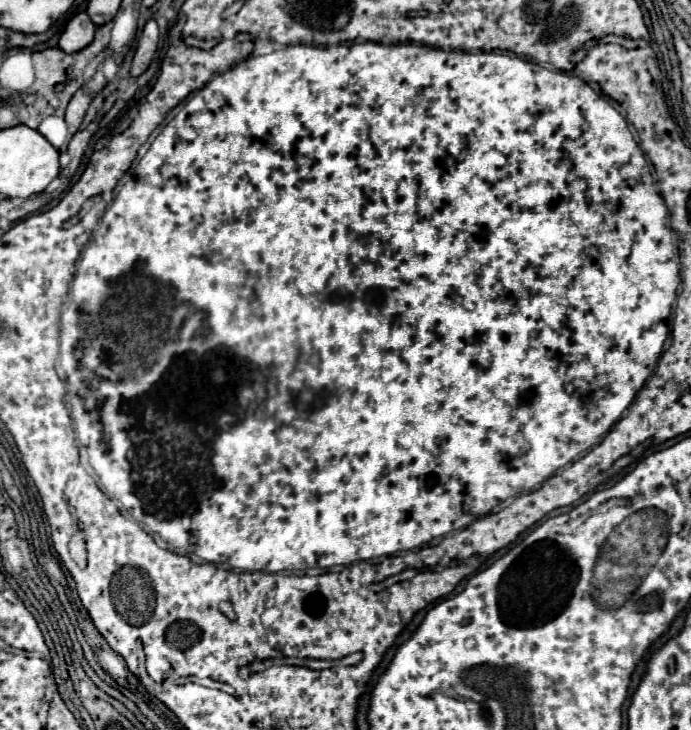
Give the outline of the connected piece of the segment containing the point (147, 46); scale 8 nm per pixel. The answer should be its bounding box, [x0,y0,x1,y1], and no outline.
[131,20,159,76]

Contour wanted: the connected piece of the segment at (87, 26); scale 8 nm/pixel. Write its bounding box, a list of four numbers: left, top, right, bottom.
[59,12,97,54]

